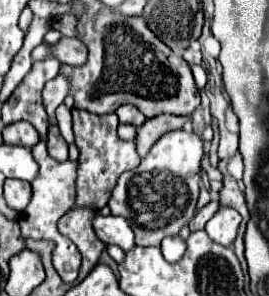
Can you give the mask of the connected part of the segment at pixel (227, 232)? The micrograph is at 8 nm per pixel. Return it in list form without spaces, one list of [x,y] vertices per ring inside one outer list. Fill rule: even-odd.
[[[221,207],[205,225],[205,231],[207,235],[219,243],[219,245],[225,245],[229,247],[235,237],[237,237],[237,229],[239,229],[239,223],[241,223],[241,215],[231,209],[231,207]]]

